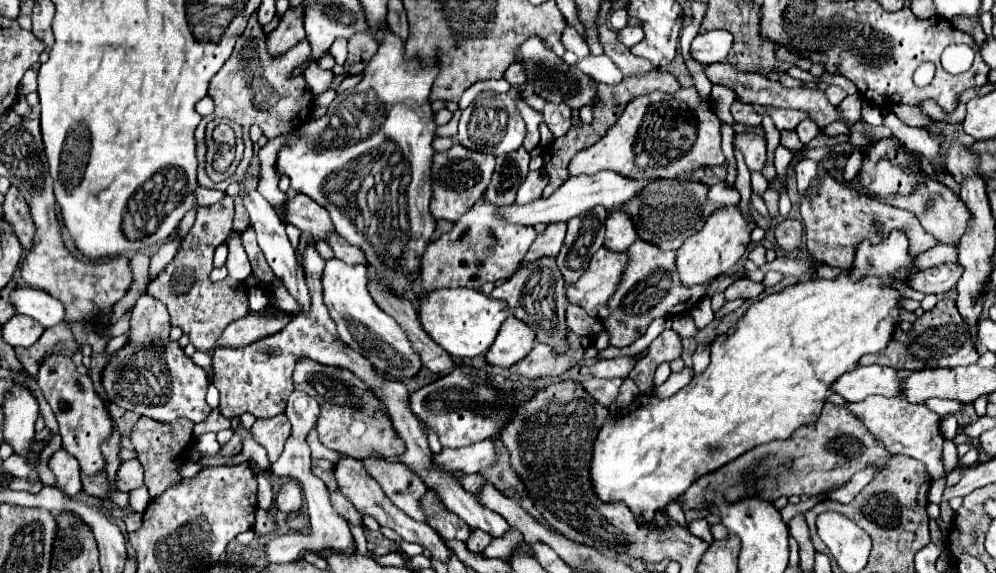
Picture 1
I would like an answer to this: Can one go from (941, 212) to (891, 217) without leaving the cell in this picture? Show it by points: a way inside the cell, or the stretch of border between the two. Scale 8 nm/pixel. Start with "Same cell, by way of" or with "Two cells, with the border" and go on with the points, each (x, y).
Two cells, with the border (877, 199), (886, 205), (913, 212), (914, 215), (917, 215), (921, 226), (929, 234), (932, 234), (938, 240), (938, 243)

